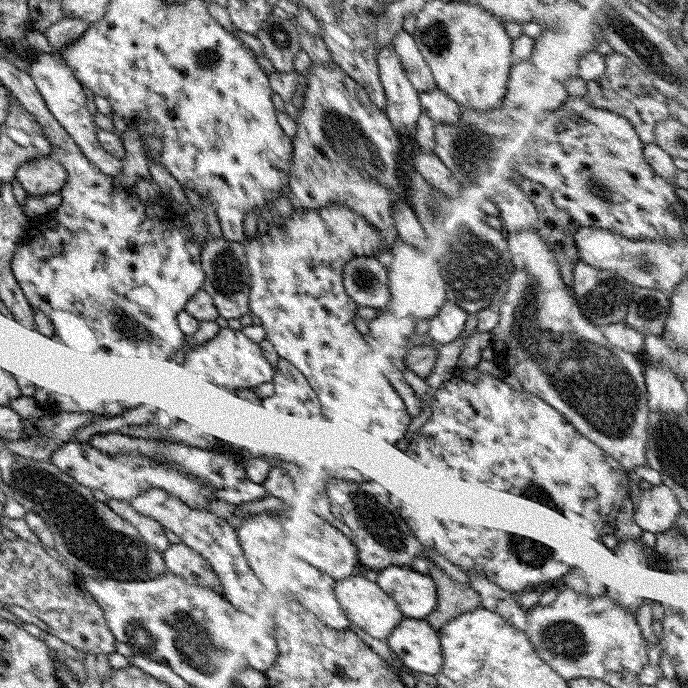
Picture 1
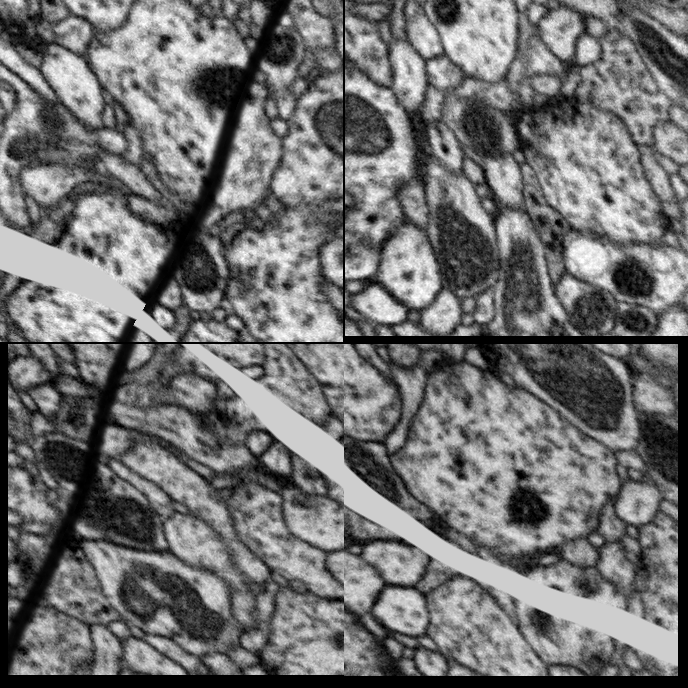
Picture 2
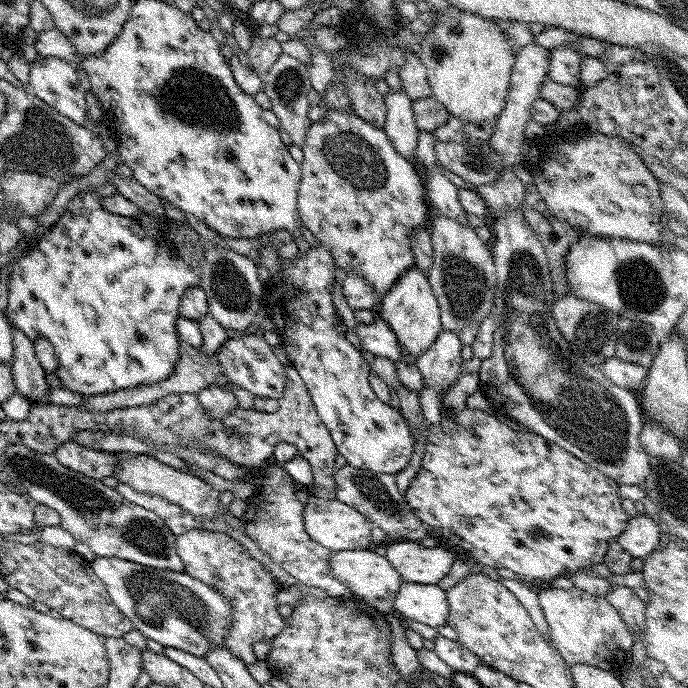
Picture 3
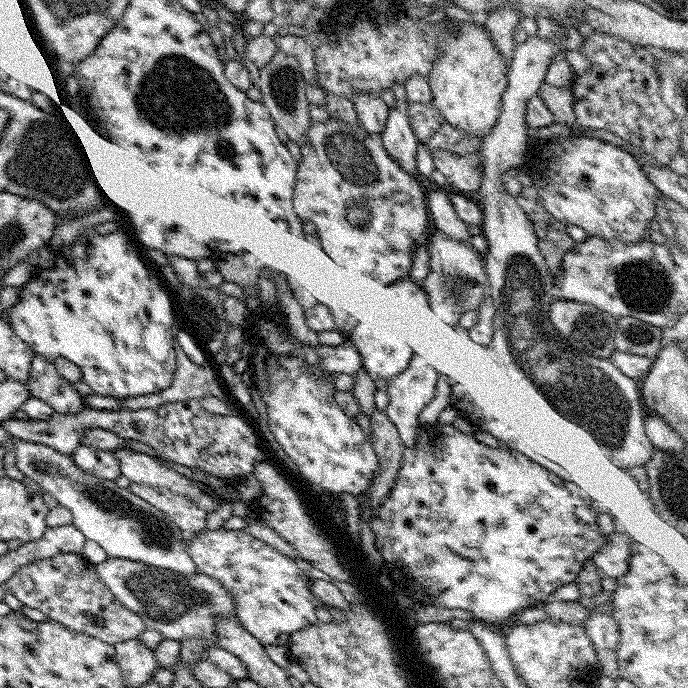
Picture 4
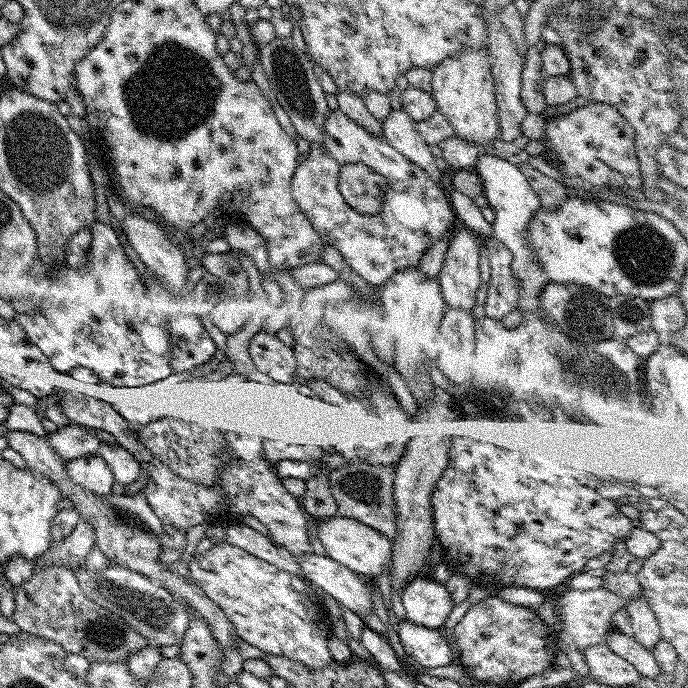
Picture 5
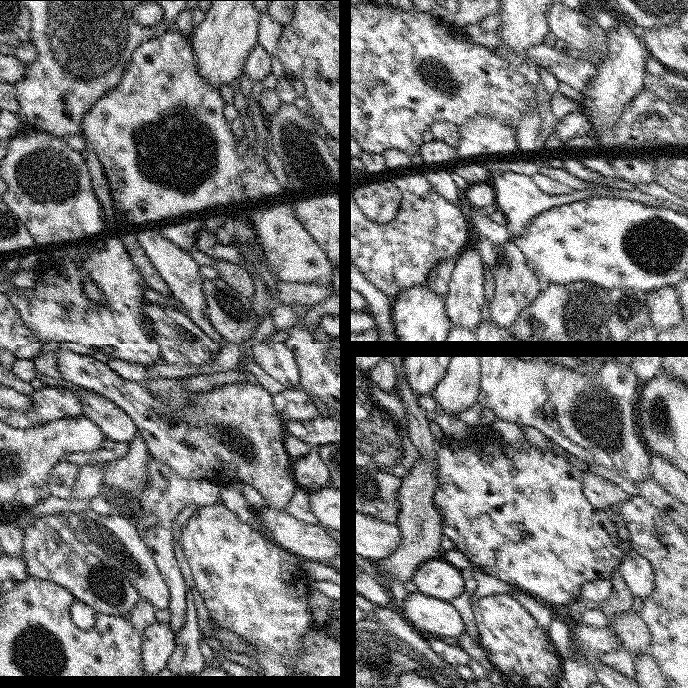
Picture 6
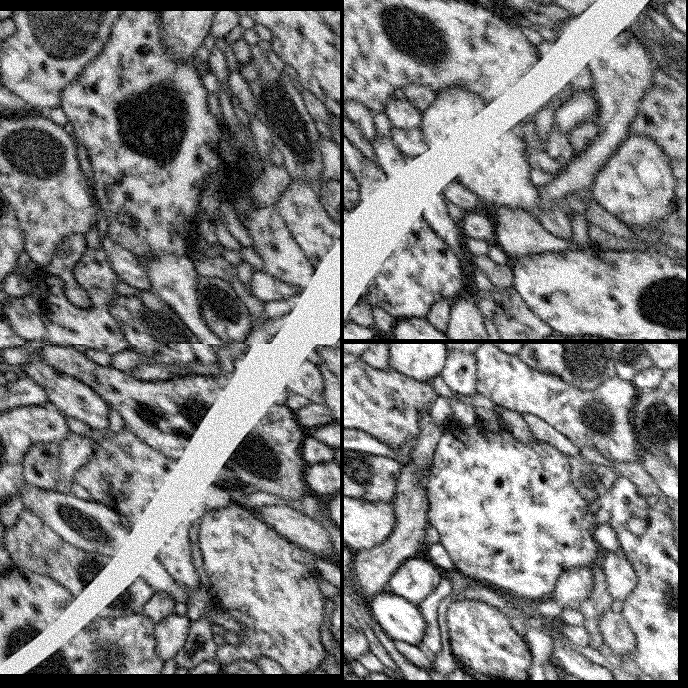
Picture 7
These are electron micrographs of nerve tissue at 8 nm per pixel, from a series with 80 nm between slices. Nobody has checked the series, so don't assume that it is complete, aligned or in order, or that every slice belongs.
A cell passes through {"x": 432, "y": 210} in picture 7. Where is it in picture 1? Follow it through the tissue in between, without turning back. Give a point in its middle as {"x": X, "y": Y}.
{"x": 403, "y": 105}

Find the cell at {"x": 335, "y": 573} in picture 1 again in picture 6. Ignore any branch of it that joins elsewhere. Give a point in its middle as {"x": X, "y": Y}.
{"x": 375, "y": 539}

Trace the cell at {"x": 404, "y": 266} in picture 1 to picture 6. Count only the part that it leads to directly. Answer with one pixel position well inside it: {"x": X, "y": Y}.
{"x": 422, "y": 329}

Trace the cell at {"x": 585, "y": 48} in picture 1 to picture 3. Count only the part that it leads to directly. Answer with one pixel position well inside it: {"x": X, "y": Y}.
{"x": 565, "y": 62}

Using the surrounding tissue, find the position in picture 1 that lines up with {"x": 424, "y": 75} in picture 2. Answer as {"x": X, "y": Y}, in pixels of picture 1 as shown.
{"x": 418, "y": 112}

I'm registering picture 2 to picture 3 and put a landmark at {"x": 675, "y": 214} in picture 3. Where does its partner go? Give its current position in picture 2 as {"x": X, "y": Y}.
{"x": 668, "y": 207}

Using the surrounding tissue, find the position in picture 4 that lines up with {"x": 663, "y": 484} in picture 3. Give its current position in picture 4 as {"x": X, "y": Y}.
{"x": 662, "y": 469}

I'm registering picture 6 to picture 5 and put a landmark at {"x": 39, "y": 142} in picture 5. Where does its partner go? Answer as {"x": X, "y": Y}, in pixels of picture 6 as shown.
{"x": 47, "y": 169}

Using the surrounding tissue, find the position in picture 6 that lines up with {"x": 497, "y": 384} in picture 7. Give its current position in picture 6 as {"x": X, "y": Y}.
{"x": 498, "y": 396}

